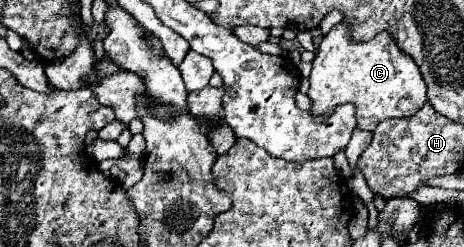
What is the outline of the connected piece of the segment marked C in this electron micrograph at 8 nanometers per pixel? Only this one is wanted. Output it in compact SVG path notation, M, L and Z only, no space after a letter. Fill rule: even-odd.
M341 21L321 39L309 77L309 97L313 99L311 113L315 117L327 117L335 105L355 103L357 127L365 131L373 131L383 119L417 113L417 109L427 101L427 87L413 57L397 47L389 31L381 31L365 43L353 41L351 31L353 25Z

